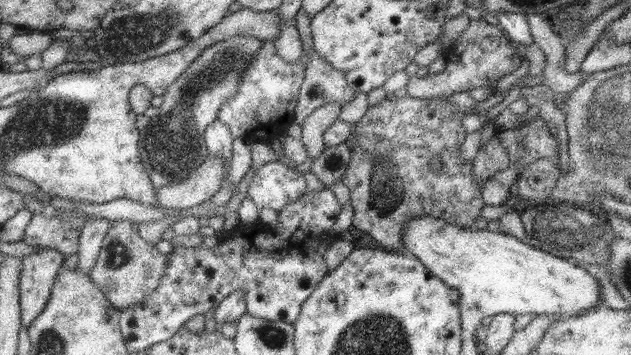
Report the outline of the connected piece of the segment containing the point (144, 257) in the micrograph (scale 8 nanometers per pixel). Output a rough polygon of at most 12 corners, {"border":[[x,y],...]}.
{"border":[[113,221],[89,274],[119,310],[165,274],[165,254]]}

